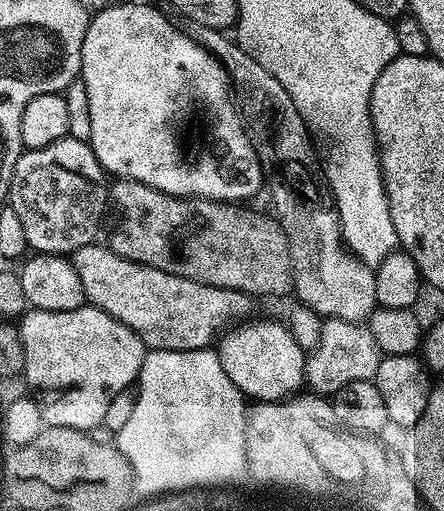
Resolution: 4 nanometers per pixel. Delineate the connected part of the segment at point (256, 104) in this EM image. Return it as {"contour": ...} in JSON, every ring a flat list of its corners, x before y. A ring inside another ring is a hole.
{"contour":[[195,24,191,26,190,32,200,45,219,59,228,72,229,82,234,83,234,101,238,106,243,128,252,140,252,149,260,160,260,166,266,170,266,185,267,188,272,188,272,205,276,208,274,217,285,231,290,247,295,300,318,311,324,319,338,317,343,321,363,322,378,305,375,295,376,274,373,266,361,261,344,244,344,237,340,234,340,216,336,210,336,200,332,198,331,189,318,172,318,150,302,115,298,115,298,107,294,107,294,99,290,99,290,95,286,95,286,87,282,87,282,83,278,83,278,79,274,79,270,71,262,67,262,63,246,55,242,46,236,44,227,32]]}

